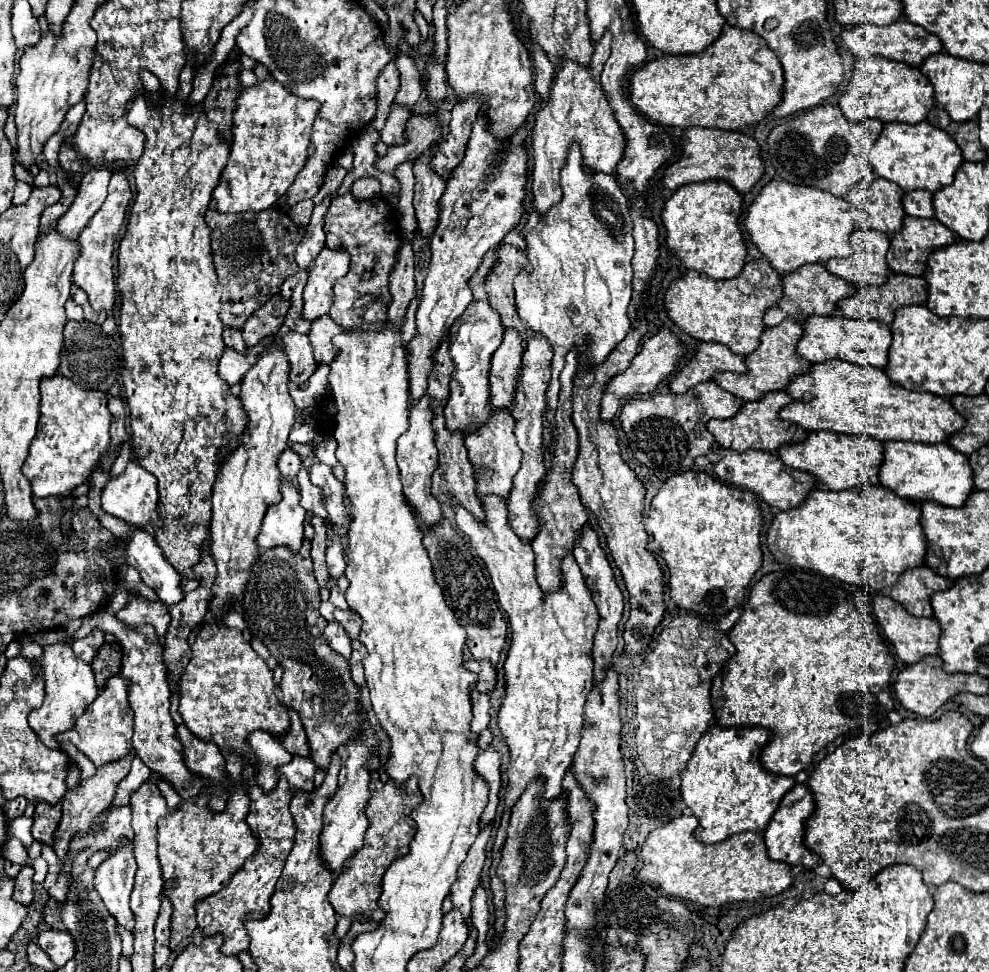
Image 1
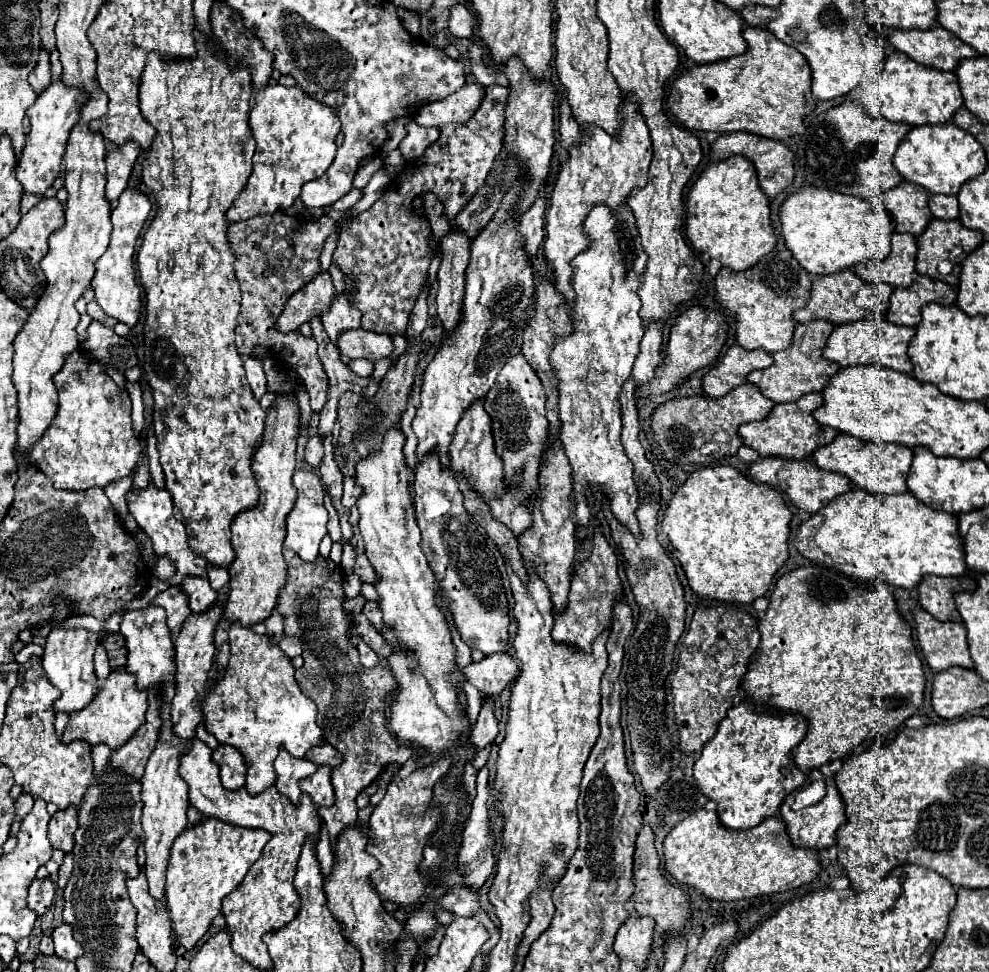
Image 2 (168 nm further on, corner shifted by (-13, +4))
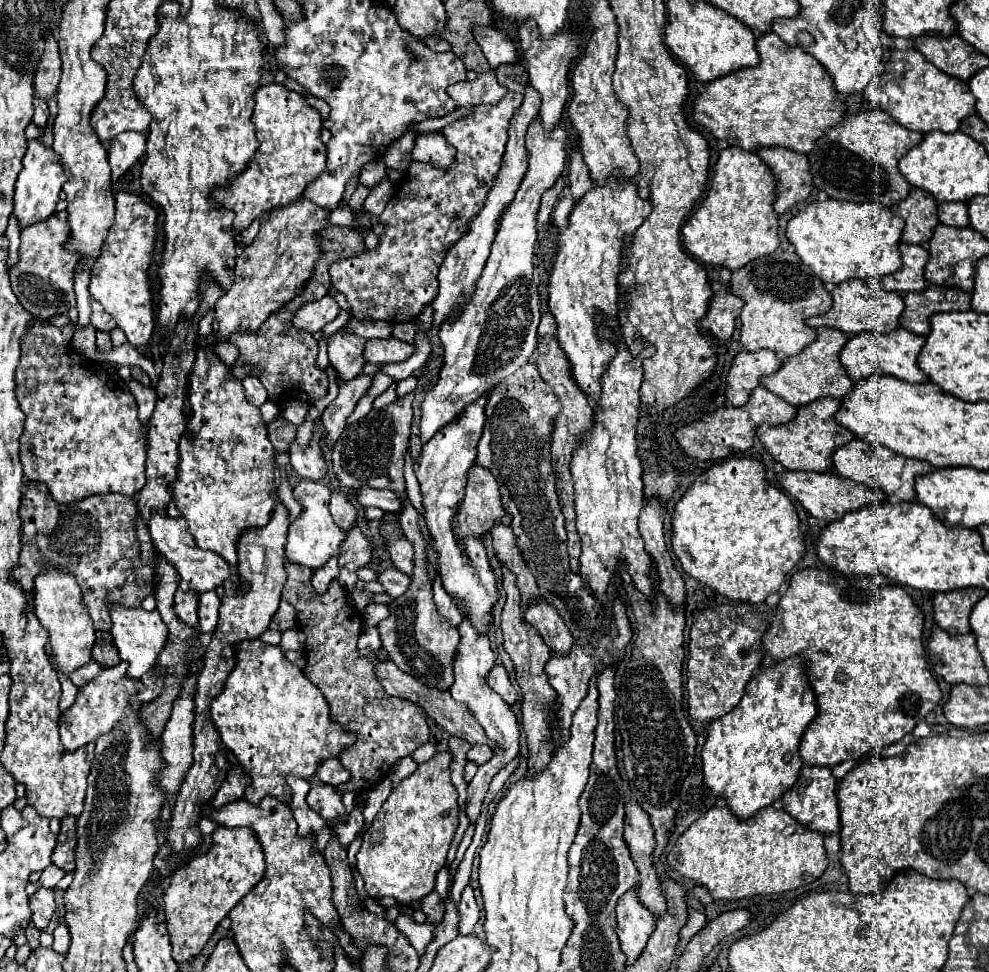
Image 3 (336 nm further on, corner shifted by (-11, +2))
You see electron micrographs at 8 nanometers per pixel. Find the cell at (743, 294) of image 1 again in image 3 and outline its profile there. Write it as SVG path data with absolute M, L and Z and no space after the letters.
M777 250L769 258L757 258L735 270L731 292L745 302L741 310L741 344L749 352L767 348L783 354L781 358L795 356L815 342L815 330L809 328L805 320L831 310L831 294L793 250Z

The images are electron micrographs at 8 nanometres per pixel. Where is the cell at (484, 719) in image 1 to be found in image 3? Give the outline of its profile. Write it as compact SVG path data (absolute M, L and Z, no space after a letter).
M473 746L469 752L467 752L467 762L475 762L477 766L489 762L489 758L493 756L491 748L489 746Z

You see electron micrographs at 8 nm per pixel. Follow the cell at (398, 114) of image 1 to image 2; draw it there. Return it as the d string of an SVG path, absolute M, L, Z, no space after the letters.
M415 120L407 122L407 136L401 140L399 150L405 160L417 160L429 144L433 144L439 138L437 128L423 128Z

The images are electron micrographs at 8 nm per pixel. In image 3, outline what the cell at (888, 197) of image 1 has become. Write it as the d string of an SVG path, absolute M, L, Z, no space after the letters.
M913 188L909 196L891 210L905 220L905 230L901 236L905 244L927 244L933 236L933 228L939 224L937 200L919 188Z

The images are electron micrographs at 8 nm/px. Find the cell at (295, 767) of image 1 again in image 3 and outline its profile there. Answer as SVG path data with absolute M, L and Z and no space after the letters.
M315 782L307 794L307 804L325 820L335 820L345 814L345 806L341 802L341 794L335 788Z

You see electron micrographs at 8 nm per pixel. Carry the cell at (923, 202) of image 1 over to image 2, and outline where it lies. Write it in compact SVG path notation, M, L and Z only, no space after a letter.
M931 194L929 196L929 210L935 218L943 220L955 220L959 214L959 204L955 196L943 196L943 194Z

